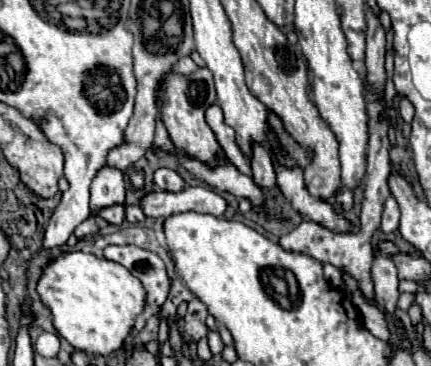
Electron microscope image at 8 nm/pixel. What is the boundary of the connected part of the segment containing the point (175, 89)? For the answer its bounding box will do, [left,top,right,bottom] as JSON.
[159,68,229,168]

